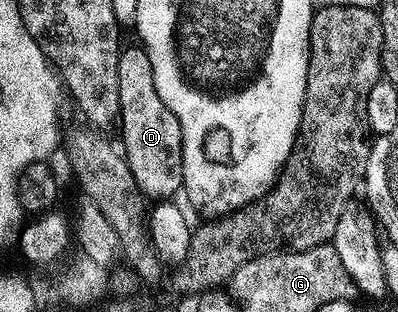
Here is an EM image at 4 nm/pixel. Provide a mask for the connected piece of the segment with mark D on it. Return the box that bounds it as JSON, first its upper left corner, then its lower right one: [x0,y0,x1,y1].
[117,44,185,200]

